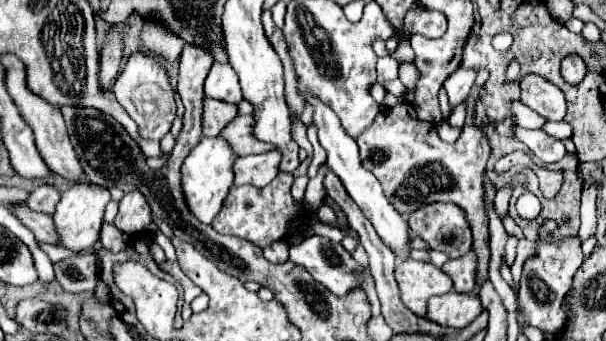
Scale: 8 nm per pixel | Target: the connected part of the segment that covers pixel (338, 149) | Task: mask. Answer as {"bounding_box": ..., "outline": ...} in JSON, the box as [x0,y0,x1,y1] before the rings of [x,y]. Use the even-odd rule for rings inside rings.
{"bounding_box":[307,96,409,258],"outline":[[[307,96],[307,102],[315,108],[313,112],[313,122],[317,124],[317,134],[319,134],[319,142],[321,146],[325,148],[327,152],[327,166],[331,168],[333,174],[339,176],[339,180],[343,182],[347,194],[355,200],[355,204],[361,208],[361,212],[365,212],[365,216],[371,220],[373,228],[377,230],[379,238],[401,258],[409,258],[409,226],[407,222],[403,220],[403,216],[387,202],[385,194],[383,194],[383,188],[379,184],[379,180],[375,178],[375,174],[371,174],[369,170],[365,170],[361,166],[361,160],[359,160],[359,148],[357,148],[357,142],[351,140],[351,136],[345,134],[345,130],[339,126],[339,118],[335,118],[335,114],[323,106],[319,100]]]}

